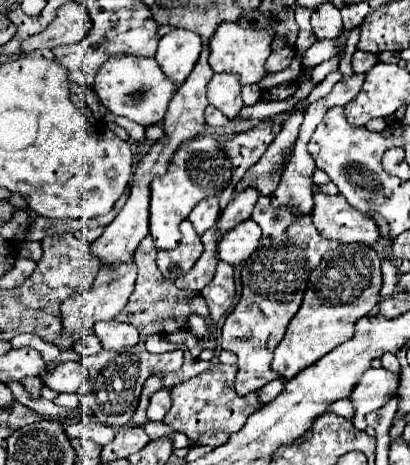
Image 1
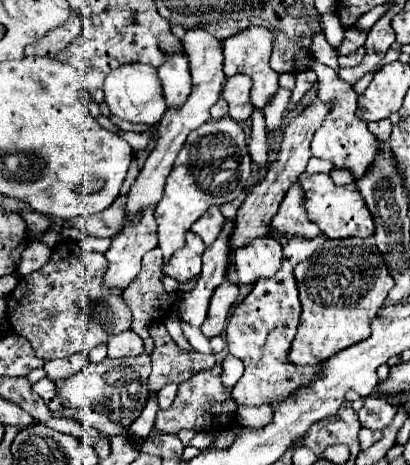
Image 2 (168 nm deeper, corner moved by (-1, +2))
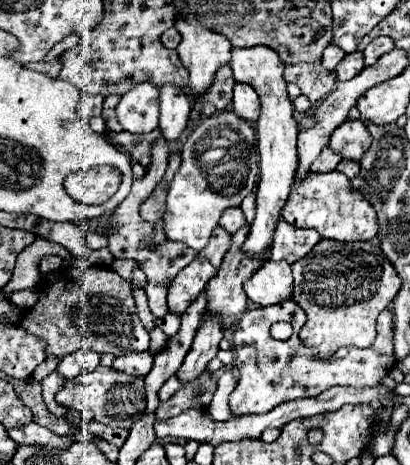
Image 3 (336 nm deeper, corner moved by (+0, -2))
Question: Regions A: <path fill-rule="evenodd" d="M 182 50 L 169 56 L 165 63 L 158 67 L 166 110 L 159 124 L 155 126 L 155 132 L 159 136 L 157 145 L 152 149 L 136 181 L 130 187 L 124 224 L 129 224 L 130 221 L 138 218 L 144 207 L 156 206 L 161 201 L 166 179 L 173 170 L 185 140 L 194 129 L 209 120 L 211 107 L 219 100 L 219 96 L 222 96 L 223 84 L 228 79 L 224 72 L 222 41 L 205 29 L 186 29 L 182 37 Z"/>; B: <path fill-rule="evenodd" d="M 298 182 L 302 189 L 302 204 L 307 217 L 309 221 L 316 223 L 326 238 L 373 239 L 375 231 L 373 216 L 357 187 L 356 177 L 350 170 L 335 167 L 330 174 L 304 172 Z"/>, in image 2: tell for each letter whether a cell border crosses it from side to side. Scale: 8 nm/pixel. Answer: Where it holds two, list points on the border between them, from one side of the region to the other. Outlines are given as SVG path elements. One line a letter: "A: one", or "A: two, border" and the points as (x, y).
A: two, border (183, 50), (187, 58), (191, 77), (190, 92), (179, 108), (166, 109)
B: two, border (330, 174), (336, 184), (355, 183)

